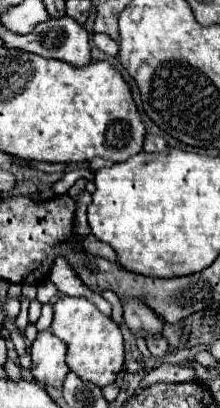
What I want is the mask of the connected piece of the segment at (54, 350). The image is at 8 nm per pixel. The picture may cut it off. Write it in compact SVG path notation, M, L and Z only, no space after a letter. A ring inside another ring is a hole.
M51 331L39 333L35 343L31 345L33 379L59 389L65 381L65 375L69 373L65 365L65 353L67 353L67 347L63 345L63 341L55 339Z

